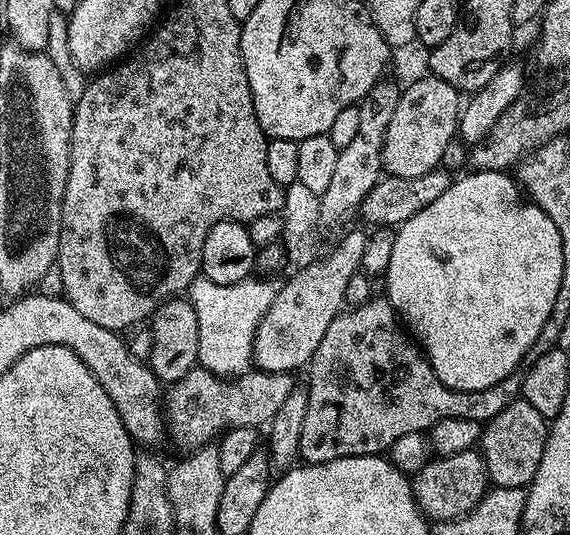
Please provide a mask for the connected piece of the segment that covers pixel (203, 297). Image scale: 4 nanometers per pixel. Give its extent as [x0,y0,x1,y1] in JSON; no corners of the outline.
[189,278,277,378]

